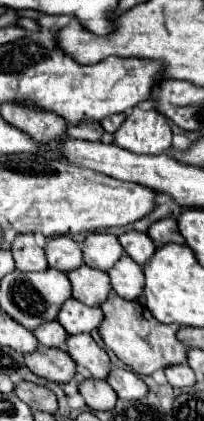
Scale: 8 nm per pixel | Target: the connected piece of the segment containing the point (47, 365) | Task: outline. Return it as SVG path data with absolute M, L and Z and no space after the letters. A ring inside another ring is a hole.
M37 346L35 352L25 354L25 366L47 380L53 382L69 382L75 376L75 362L65 354L65 350L59 348L45 348Z

